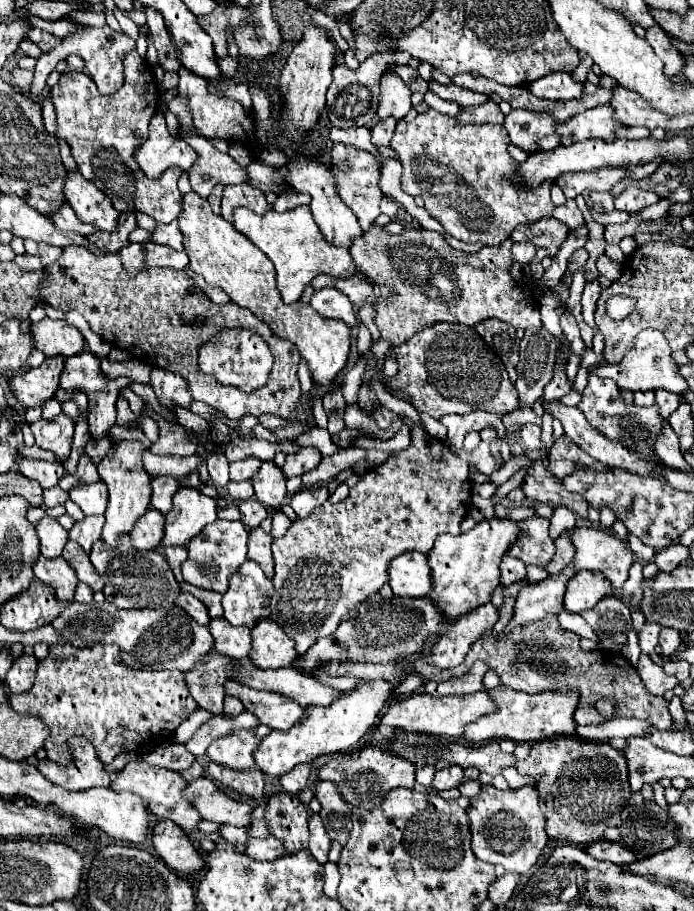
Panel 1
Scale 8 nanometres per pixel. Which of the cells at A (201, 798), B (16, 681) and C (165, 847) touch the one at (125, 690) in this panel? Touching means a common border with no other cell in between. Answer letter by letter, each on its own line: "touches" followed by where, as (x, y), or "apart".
A: apart
B: touches (31, 685)
C: apart

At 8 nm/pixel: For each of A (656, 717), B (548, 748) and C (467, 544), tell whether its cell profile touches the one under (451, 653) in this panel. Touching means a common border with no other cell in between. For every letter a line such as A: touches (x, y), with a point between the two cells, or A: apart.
A: touches (463, 659)
B: apart
C: touches (468, 612)

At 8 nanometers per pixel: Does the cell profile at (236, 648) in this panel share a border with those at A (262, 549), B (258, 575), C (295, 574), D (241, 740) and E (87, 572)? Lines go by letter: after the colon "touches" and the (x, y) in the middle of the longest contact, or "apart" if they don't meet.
A: apart
B: touches (234, 624)
C: apart
D: apart
E: apart

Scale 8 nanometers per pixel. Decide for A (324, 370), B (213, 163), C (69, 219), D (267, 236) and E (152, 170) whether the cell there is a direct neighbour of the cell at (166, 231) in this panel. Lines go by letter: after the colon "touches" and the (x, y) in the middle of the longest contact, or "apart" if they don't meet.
A: touches (181, 233)
B: apart
C: apart
D: apart
E: apart

